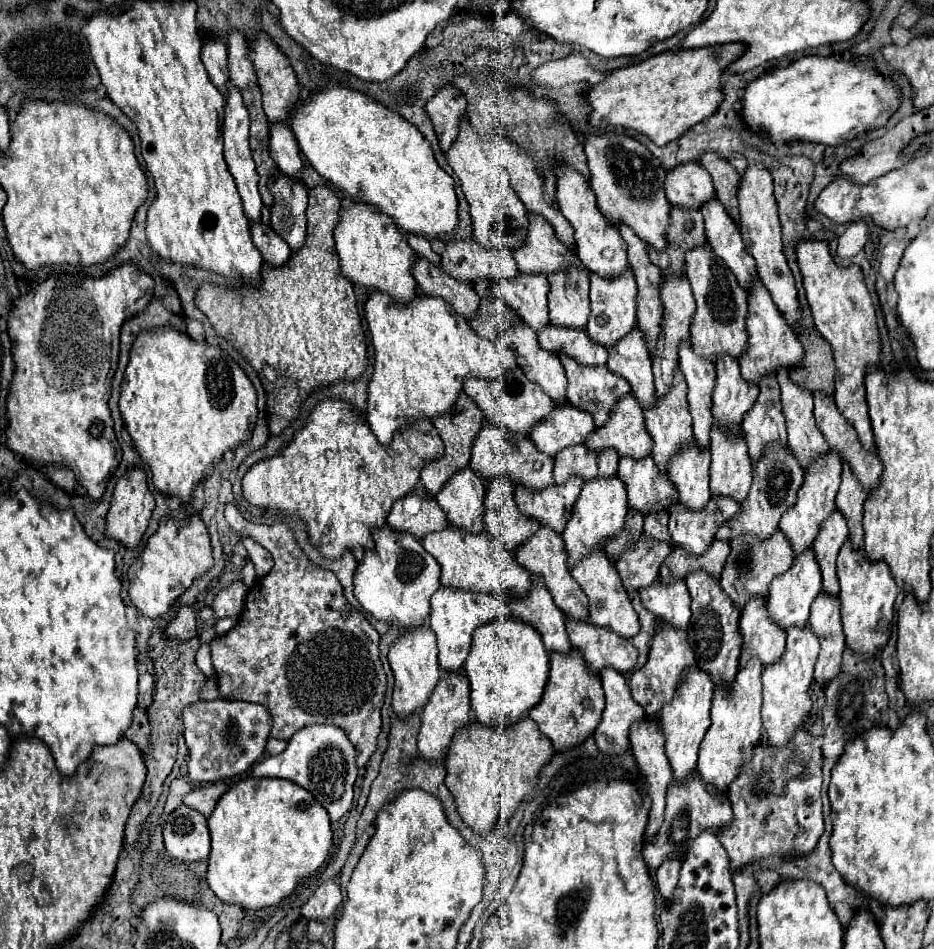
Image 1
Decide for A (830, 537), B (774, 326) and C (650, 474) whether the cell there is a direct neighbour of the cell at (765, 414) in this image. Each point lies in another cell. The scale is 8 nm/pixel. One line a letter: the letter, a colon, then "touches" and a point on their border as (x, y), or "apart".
A: apart
B: touches (766, 375)
C: apart

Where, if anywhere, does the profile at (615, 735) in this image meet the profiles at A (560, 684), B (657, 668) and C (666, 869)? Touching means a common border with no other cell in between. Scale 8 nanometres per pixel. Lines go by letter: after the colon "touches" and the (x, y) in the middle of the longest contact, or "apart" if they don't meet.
A: touches (604, 703)
B: touches (635, 700)
C: apart

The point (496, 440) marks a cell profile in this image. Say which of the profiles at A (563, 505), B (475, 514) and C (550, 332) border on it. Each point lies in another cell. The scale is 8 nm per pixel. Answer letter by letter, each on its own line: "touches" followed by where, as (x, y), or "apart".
A: touches (534, 489)
B: touches (477, 472)
C: apart

